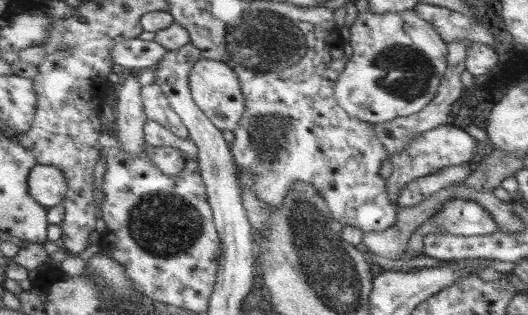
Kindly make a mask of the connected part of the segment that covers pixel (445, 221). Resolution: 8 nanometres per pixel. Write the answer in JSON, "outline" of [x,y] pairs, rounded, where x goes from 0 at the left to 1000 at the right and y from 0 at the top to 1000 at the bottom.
{"outline":[[[854,632],[814,692],[839,743],[924,746],[943,730],[938,698],[900,638]]]}

